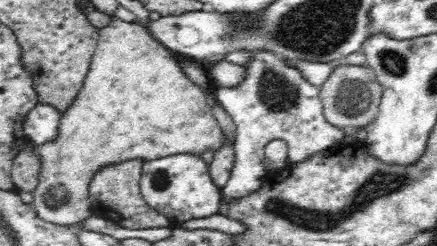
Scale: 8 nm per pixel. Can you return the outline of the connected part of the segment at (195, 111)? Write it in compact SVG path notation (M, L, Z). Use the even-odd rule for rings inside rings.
M115 19L115 23L103 31L99 31L101 39L97 51L91 59L91 67L87 77L77 93L77 99L61 113L57 135L47 143L33 143L27 139L27 145L33 149L39 159L39 181L33 193L33 205L41 219L71 227L93 217L93 201L89 199L89 185L97 171L109 169L115 165L131 163L131 161L155 161L169 155L203 155L211 151L213 155L225 145L225 135L213 117L213 101L211 97L193 83L175 55L163 47L147 27L135 23L123 23Z

